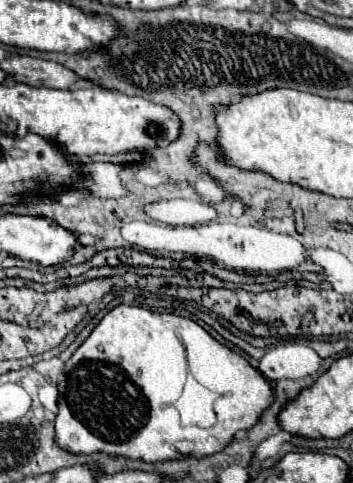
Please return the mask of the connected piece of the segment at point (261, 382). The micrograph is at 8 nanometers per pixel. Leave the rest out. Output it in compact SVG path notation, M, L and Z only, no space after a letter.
M119 305L101 319L101 323L89 335L89 339L67 361L63 377L65 377L63 379L65 387L59 397L59 415L55 419L57 443L65 451L79 453L79 455L91 455L95 451L103 451L113 457L123 455L129 459L145 459L145 461L167 461L167 459L177 459L177 457L185 457L185 455L195 455L195 457L213 455L217 451L223 451L231 443L231 439L235 437L237 431L251 429L259 421L261 413L275 401L273 383L269 379L265 379L259 373L259 369L251 367L243 355L237 355L229 347L215 341L201 325L197 325L191 319L177 317L173 313L153 313L149 309L131 307L131 305Z

